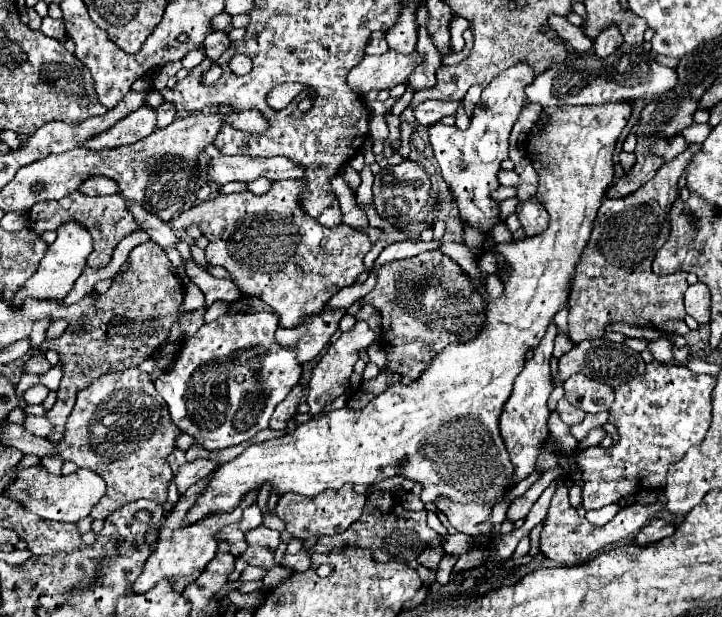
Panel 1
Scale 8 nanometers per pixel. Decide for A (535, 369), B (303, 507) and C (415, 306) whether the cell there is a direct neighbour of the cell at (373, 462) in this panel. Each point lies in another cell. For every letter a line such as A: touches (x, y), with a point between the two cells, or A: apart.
A: touches (499, 422)
B: touches (318, 493)
C: touches (457, 343)

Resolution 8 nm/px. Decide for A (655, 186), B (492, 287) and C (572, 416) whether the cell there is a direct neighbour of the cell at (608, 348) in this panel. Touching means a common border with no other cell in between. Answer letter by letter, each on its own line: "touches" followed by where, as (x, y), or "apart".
A: touches (588, 339)
B: apart
C: apart

